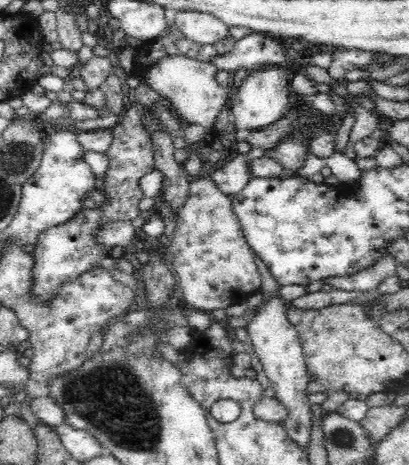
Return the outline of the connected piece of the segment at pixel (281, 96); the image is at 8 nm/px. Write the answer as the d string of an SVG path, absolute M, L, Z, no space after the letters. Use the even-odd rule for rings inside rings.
M284 65L261 69L247 78L238 87L238 92L231 95L231 114L233 114L233 124L239 134L241 132L253 132L269 126L284 116L291 106L293 94L289 92L291 77L287 77L289 72L285 71Z

